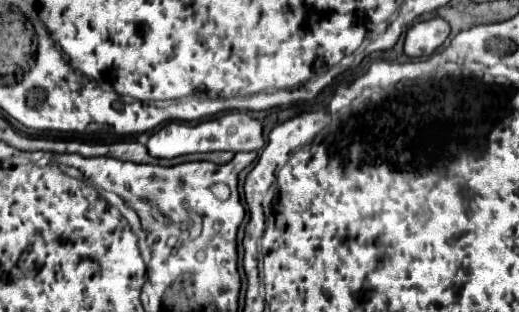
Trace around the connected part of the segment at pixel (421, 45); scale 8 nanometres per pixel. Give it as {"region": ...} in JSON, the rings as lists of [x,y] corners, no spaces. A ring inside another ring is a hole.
{"region":[[[431,18],[425,22],[417,22],[409,28],[405,38],[405,54],[407,56],[429,56],[447,40],[451,28],[443,18]]]}

